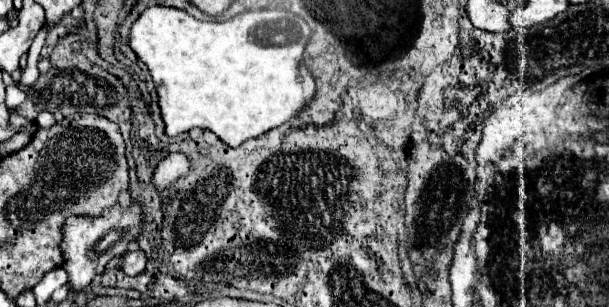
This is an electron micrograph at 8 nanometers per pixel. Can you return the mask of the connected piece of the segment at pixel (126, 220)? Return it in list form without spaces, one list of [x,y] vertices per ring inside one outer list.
[[[130,200],[128,206],[112,206],[102,212],[100,218],[84,218],[84,216],[70,216],[66,224],[62,226],[64,242],[62,242],[62,254],[64,254],[64,264],[70,284],[74,290],[84,290],[94,276],[104,272],[104,266],[118,256],[124,256],[128,250],[128,244],[132,240],[138,240],[140,228],[144,228],[144,212],[140,200]]]

